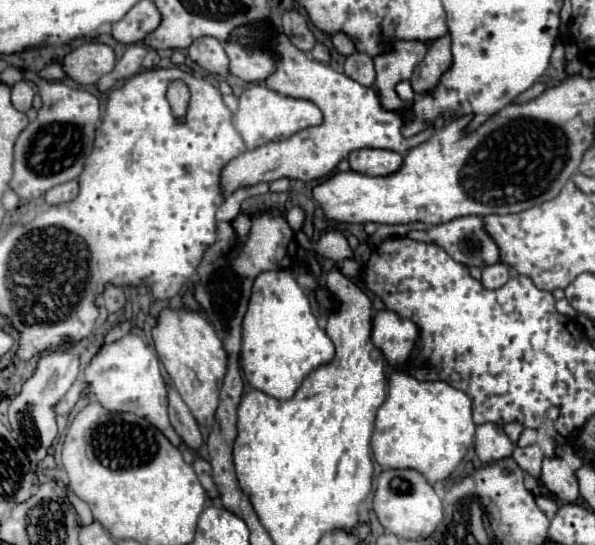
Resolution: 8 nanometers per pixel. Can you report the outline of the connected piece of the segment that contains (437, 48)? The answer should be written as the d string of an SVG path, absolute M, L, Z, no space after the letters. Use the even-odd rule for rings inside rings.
M442 36L434 40L428 48L428 56L420 62L420 68L416 68L414 76L410 78L412 90L416 94L430 94L444 72L448 72L452 66L452 52L450 52L450 36Z

